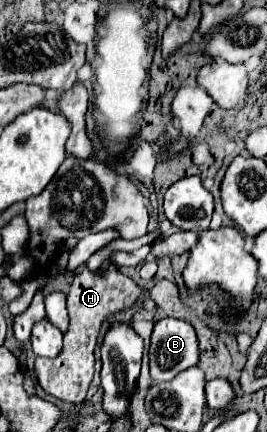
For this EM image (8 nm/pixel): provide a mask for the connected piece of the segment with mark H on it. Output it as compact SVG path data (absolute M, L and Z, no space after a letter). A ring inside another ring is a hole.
M107 264L103 272L81 268L75 274L67 294L67 310L71 324L63 338L63 350L55 360L49 358L35 360L35 374L47 394L70 403L81 403L85 400L95 372L93 352L103 320L107 316L113 316L115 312L123 312L131 308L135 302L141 300L143 292L145 292L143 286L139 286L133 278L125 276L117 264Z

